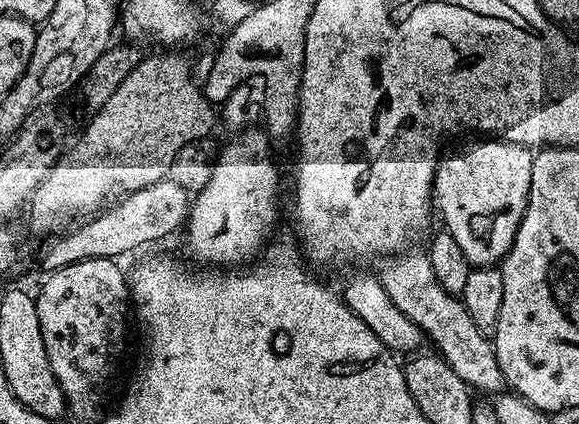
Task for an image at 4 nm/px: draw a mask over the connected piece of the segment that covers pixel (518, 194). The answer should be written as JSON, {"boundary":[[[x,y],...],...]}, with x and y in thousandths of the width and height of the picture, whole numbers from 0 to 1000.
{"boundary":[[[822,325],[817,340],[765,370],[753,392],[750,481],[767,507],[765,535],[791,571],[810,625],[857,627],[884,590],[895,533],[912,493],[921,351],[855,325]]]}

